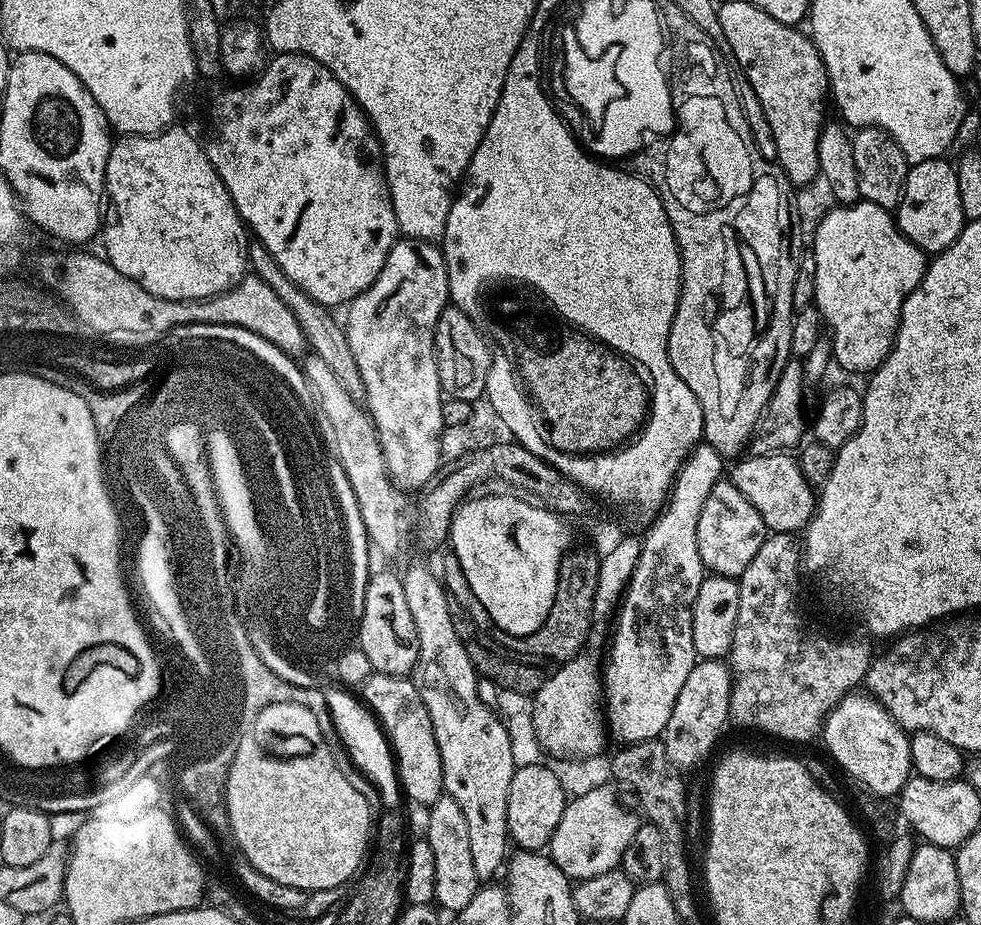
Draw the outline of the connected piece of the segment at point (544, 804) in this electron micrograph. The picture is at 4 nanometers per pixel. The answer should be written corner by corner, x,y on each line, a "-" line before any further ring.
544,762
517,767
510,778
510,790
506,798
508,835
517,849
539,853
547,849
549,841
564,813
566,803
565,781

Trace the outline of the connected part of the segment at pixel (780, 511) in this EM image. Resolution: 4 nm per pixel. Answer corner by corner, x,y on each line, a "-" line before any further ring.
772,450
769,456
752,456
749,460
741,459
739,461
741,464
730,473
733,486
742,490
742,494
746,494
746,502
750,502
750,506
754,506
754,510
758,510
758,514
762,514
765,529
772,534
777,532
799,533
812,519
818,499
813,485
809,484
808,479
802,474
799,463
793,457
791,460
787,456
788,454
784,450

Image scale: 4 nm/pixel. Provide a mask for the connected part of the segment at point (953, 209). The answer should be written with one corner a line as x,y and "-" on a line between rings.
937,158
934,160
917,160
909,167
908,177
906,178
906,186
904,187
904,193
900,199
900,205
894,210
894,219
896,224
900,227
900,233
907,238
910,242
914,242
923,250
926,254
939,254
944,249
950,247
950,245
958,238
958,234
965,226
964,211
962,210
962,194
958,194
958,178
956,177
956,169
951,163
947,164
947,159

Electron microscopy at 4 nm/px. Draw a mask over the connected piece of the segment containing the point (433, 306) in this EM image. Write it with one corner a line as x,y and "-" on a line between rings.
397,242
392,245
376,281
365,292
348,301
348,313
344,322
342,320
349,352
365,387
362,400
365,405
368,403
366,412
372,424
378,420
428,420
428,389
437,383
434,341
436,323
450,300
448,275
439,263
427,264
420,260
415,243
404,243
408,244

